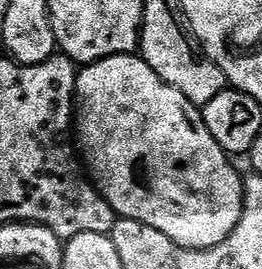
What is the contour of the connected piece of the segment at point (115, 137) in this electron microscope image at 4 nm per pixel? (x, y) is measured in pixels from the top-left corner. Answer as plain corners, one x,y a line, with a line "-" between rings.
136,54
112,55
106,59
99,59
95,63
82,66
76,72
73,85
73,99
75,100
75,131
77,127
77,143
81,146
80,158
85,158
84,166
89,166
88,174
91,176
91,182
94,187
100,191
101,196
111,205
111,209
120,218
134,219
149,225
154,229
169,237
175,247
185,248
187,250
205,250
208,247
219,245
224,238
232,233
238,217
240,215
240,184
241,179
235,168
232,167
230,156
211,137
207,125
201,120
200,114
191,106
171,85
167,85
157,76
155,69
147,65

